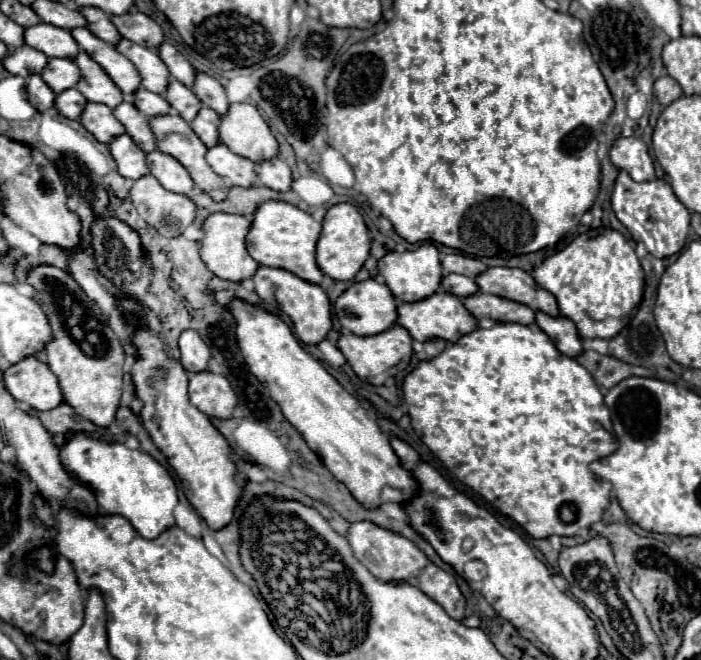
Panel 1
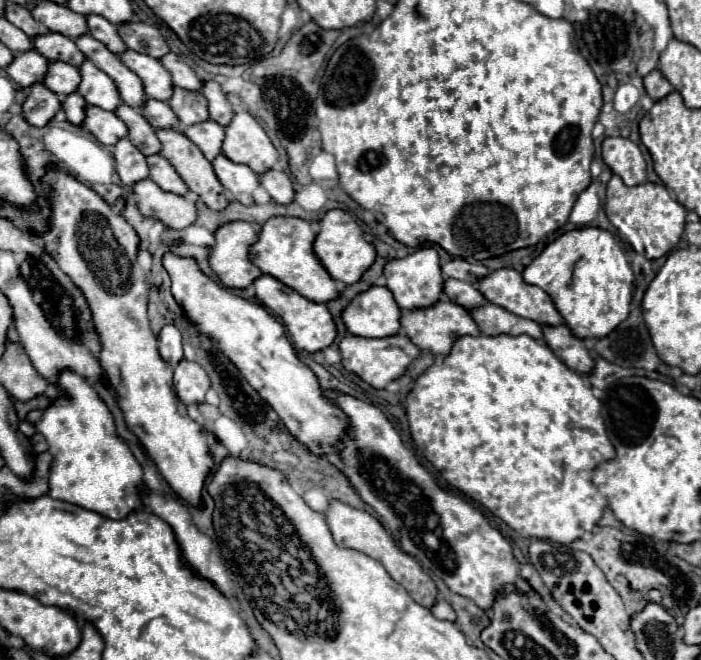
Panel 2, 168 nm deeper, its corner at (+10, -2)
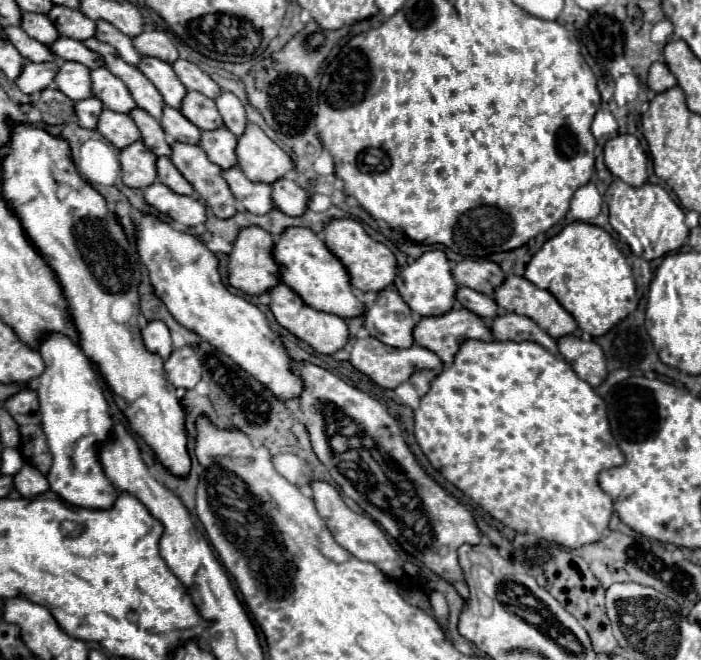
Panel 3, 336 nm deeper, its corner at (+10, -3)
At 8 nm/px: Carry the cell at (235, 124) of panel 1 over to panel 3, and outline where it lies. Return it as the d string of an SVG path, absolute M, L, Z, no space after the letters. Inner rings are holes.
M249 123L239 137L237 157L241 171L255 183L275 183L293 169L293 159L255 123Z

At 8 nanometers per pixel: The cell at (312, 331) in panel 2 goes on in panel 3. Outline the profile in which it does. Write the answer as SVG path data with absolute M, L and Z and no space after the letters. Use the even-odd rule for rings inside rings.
M285 283L277 285L275 289L271 289L269 295L271 295L271 311L273 311L275 319L277 319L277 323L283 325L285 329L289 329L289 331L291 331L293 335L297 335L299 339L307 341L315 351L319 351L319 353L323 353L323 355L333 355L335 351L339 351L339 349L343 349L343 347L347 345L349 329L347 329L345 319L309 307L309 305L303 303L303 299L301 299L291 287L287 287Z

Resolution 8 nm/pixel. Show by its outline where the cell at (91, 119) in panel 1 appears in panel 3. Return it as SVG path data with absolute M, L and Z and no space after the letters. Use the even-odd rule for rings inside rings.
M105 109L101 113L97 131L109 143L113 143L117 149L125 149L127 145L131 145L131 143L135 143L135 141L141 139L139 127L131 119L131 115L127 115L127 113L115 113L115 111L109 111L109 109Z

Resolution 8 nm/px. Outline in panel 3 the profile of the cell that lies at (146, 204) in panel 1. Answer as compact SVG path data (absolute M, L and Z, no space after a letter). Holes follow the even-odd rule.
M163 183L149 185L145 189L145 201L179 225L195 227L199 223L205 223L205 205L201 201L177 195Z

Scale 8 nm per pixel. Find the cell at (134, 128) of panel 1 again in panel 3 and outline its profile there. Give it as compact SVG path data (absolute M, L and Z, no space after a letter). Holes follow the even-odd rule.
M133 109L129 113L133 117L133 121L137 123L137 127L141 129L141 141L145 143L145 147L149 147L157 157L169 157L171 155L171 147L167 143L167 135L163 131L163 127L159 125L157 119L153 119L147 111L143 109Z

